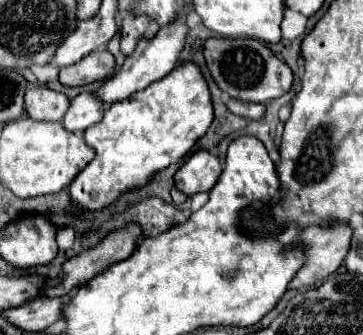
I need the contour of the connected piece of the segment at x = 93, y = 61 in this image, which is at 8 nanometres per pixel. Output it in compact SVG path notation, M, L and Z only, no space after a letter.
M93 51L83 57L77 65L67 65L59 71L59 81L65 87L89 85L95 81L105 81L115 73L115 57L105 51Z

